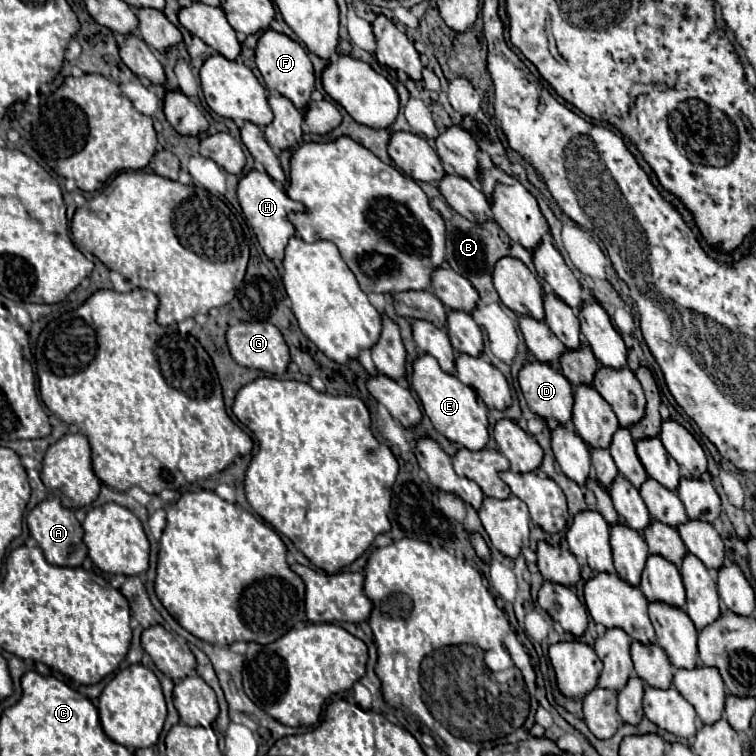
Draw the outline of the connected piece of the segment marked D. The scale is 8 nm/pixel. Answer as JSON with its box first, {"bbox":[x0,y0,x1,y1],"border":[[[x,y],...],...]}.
{"bbox":[518,361,574,425],"border":[[[530,361],[522,367],[518,381],[532,413],[542,417],[544,421],[552,419],[560,425],[570,423],[574,389],[560,371],[556,371],[548,363]]]}

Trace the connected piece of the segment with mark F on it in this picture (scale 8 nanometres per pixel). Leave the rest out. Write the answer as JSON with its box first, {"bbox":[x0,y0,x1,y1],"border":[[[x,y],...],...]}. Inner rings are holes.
{"bbox":[256,29,316,109],"border":[[[272,29],[264,31],[260,41],[258,41],[258,47],[256,47],[256,65],[258,65],[258,69],[260,69],[270,91],[284,95],[298,109],[308,107],[316,77],[314,77],[314,69],[312,69],[312,63],[310,63],[306,51],[296,41],[292,41],[290,37],[282,35],[282,33],[276,33]]]}

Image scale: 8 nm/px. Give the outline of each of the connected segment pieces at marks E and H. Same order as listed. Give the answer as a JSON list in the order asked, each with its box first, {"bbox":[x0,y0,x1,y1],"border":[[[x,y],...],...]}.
[{"bbox":[412,355,488,451],"border":[[[422,355],[414,361],[412,367],[412,387],[416,389],[422,407],[426,411],[426,415],[430,417],[434,429],[438,433],[442,433],[448,441],[452,443],[460,443],[462,447],[470,449],[470,451],[480,451],[488,445],[488,407],[484,405],[484,401],[478,397],[478,393],[460,383],[454,375],[444,373],[438,365],[438,361],[432,355]]]},{"bbox":[238,169,304,263],"border":[[[252,169],[246,177],[240,179],[240,183],[238,183],[238,203],[240,203],[242,211],[244,211],[250,227],[254,229],[256,239],[258,239],[264,255],[270,261],[280,263],[284,259],[284,247],[286,247],[288,239],[296,235],[296,229],[288,221],[288,215],[294,213],[294,211],[302,213],[304,211],[302,203],[292,201],[282,187],[276,187],[276,183],[266,173],[260,173],[256,169]]]}]

